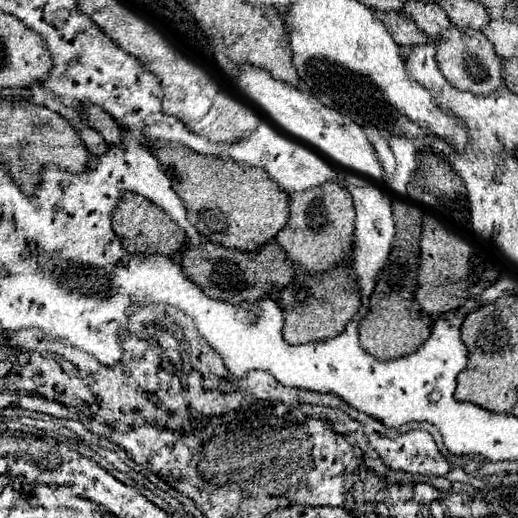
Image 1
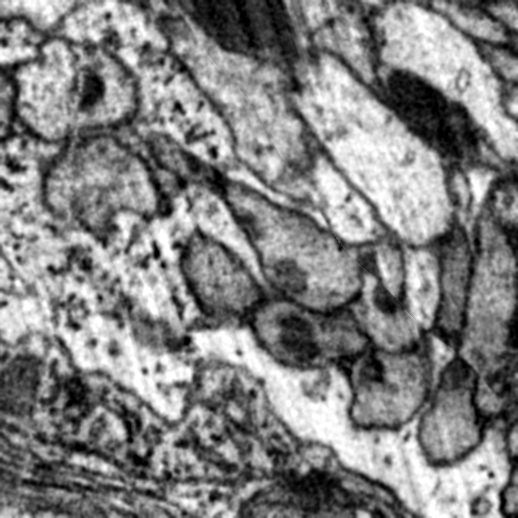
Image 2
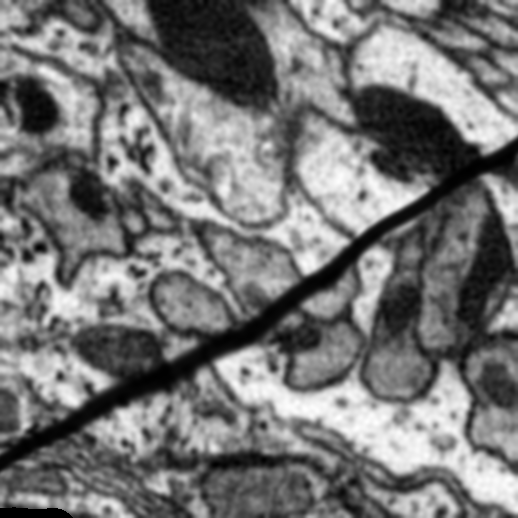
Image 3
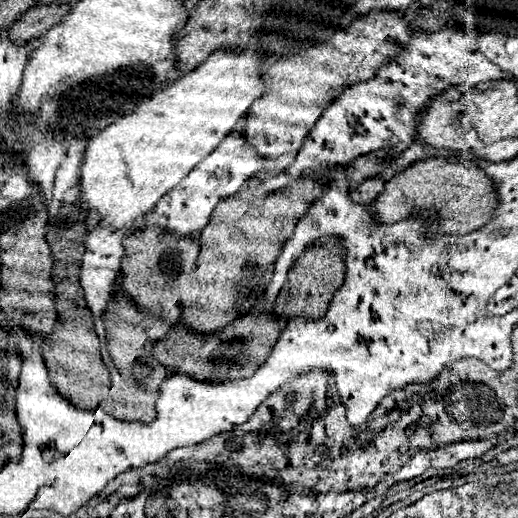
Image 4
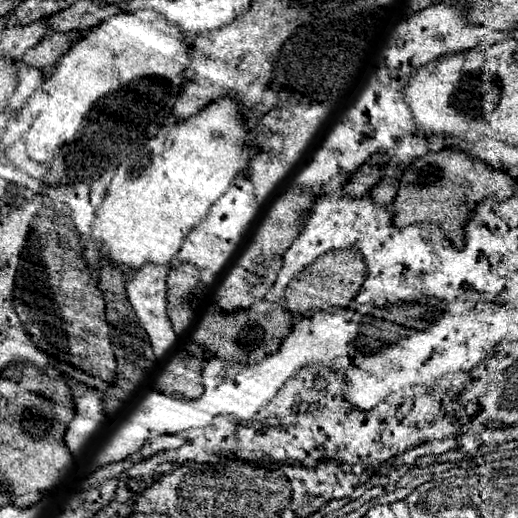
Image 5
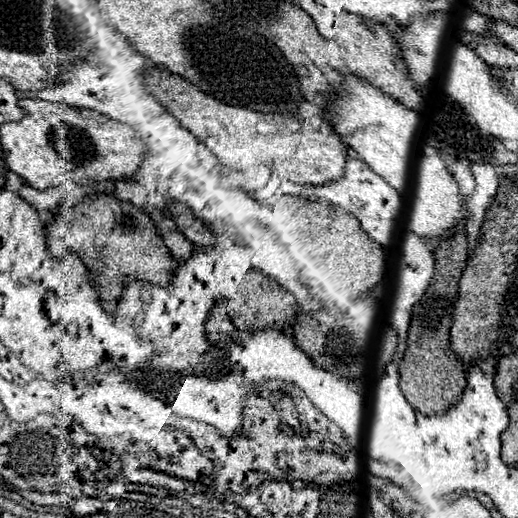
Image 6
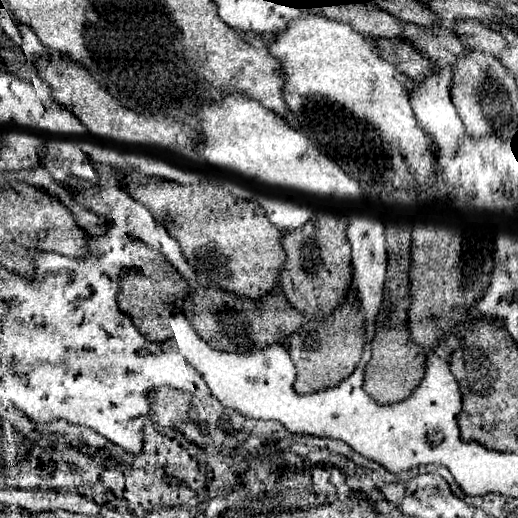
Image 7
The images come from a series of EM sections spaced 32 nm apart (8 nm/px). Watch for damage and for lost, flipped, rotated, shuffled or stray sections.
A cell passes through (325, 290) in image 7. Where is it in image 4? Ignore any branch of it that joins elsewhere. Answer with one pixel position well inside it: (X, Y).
(161, 276)

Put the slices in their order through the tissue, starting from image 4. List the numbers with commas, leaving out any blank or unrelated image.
4, 7, 2, 1, 6, 5, 3

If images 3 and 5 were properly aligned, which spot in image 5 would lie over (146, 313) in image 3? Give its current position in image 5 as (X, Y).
(370, 292)

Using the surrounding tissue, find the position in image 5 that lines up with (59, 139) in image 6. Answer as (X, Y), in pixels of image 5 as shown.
(490, 87)

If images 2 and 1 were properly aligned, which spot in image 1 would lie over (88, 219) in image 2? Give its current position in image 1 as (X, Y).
(10, 172)

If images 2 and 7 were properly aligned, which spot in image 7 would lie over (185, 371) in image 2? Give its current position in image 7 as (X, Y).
(138, 402)

